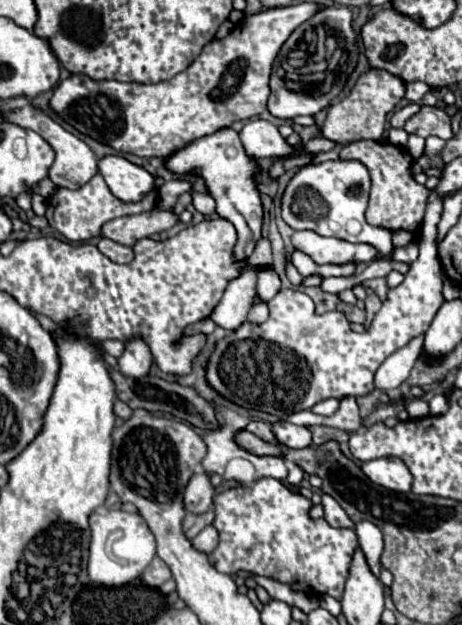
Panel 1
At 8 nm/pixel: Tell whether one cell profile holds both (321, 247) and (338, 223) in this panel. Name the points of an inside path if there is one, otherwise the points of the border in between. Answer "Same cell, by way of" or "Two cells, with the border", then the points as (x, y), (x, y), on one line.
Two cells, with the border (295, 231), (311, 230), (320, 236), (341, 238), (353, 243), (368, 243), (377, 248), (378, 256)

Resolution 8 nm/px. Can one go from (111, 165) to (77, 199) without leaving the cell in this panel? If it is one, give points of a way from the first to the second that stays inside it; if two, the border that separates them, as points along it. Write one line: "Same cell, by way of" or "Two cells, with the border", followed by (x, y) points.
Two cells, with the border (99, 173), (106, 181), (110, 192), (116, 198), (122, 200), (122, 202), (141, 202), (148, 194), (158, 190)

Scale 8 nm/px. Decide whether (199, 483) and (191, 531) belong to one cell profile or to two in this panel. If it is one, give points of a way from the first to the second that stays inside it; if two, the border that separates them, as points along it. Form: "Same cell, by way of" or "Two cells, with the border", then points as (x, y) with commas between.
Two cells, with the border (187, 513), (201, 514), (202, 512), (207, 512), (211, 507), (213, 507)

